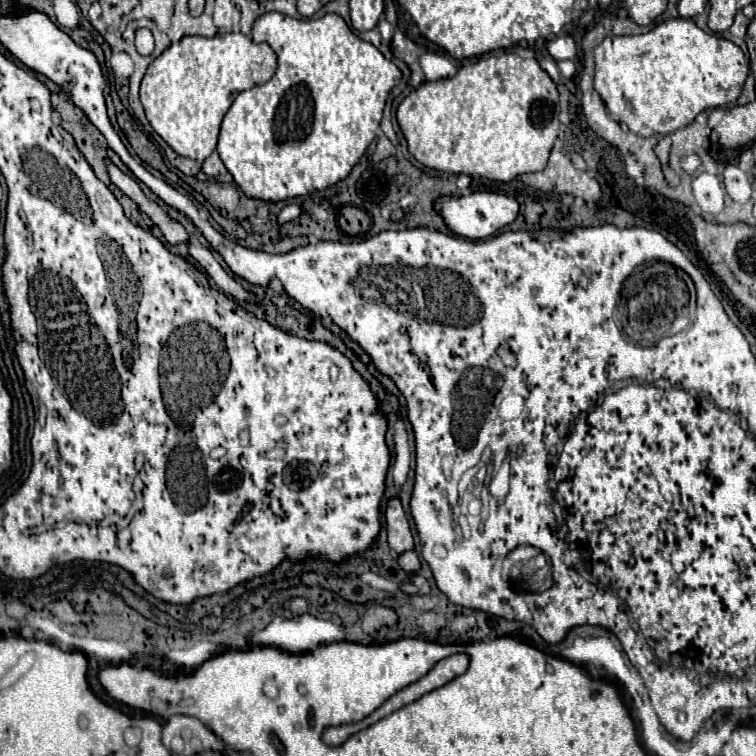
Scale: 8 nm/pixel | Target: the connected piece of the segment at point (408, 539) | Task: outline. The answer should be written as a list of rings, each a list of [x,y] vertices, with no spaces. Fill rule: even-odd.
[[[392,498],[386,508],[386,532],[388,532],[388,546],[402,554],[404,550],[414,548],[414,540],[410,534],[410,524],[406,520],[404,508],[400,498]]]

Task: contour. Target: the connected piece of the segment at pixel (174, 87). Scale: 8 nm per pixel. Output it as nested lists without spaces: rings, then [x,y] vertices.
[[[240,32],[228,34],[228,40],[202,38],[202,36],[184,36],[178,44],[172,44],[164,54],[160,54],[152,66],[148,66],[146,76],[140,86],[140,100],[146,110],[146,118],[152,128],[162,136],[162,140],[180,156],[204,162],[216,148],[220,122],[234,102],[234,98],[258,84],[268,82],[276,72],[276,52],[266,44],[254,44],[248,36]]]

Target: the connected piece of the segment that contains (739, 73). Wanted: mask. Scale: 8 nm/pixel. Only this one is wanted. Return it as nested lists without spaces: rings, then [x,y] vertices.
[[[672,18],[646,34],[638,36],[614,36],[604,38],[604,42],[594,50],[596,76],[594,88],[604,98],[604,104],[612,118],[624,122],[630,132],[638,136],[668,134],[694,122],[694,118],[706,108],[718,108],[734,104],[742,92],[744,80],[750,71],[749,59],[730,40],[712,36],[698,28],[692,20]]]

